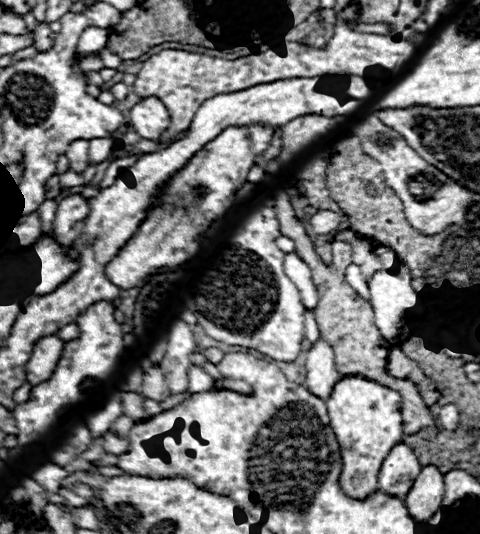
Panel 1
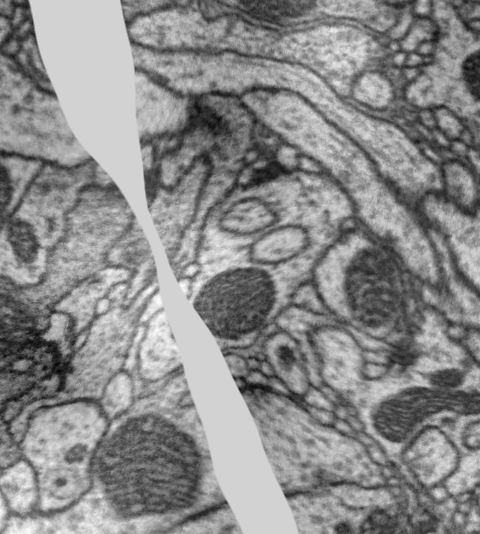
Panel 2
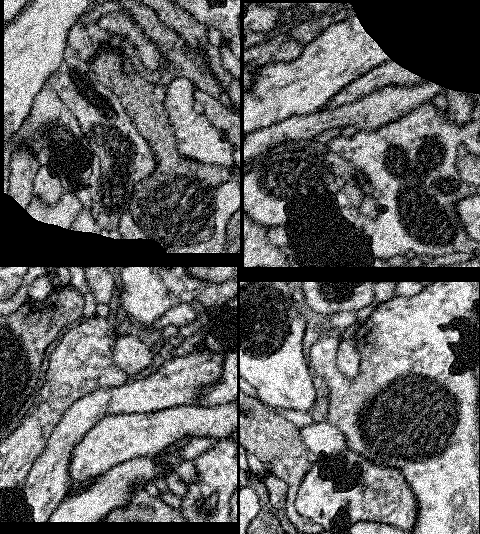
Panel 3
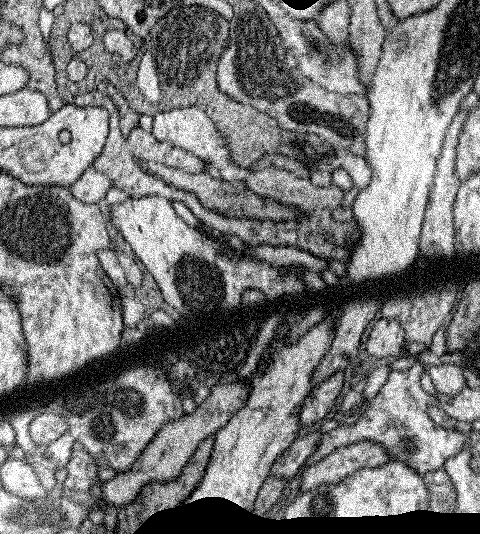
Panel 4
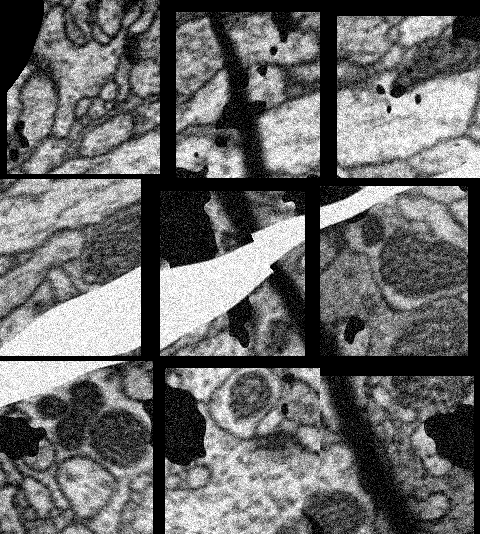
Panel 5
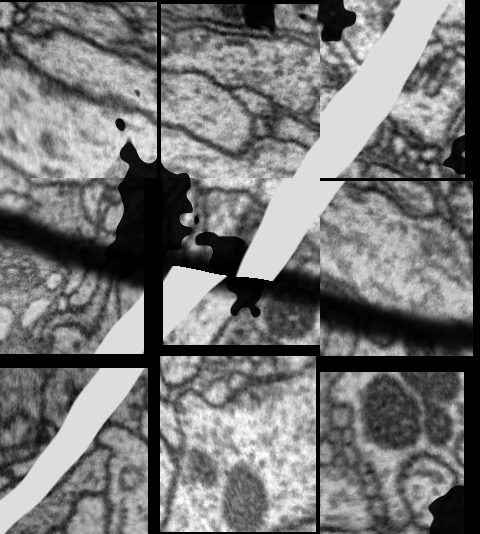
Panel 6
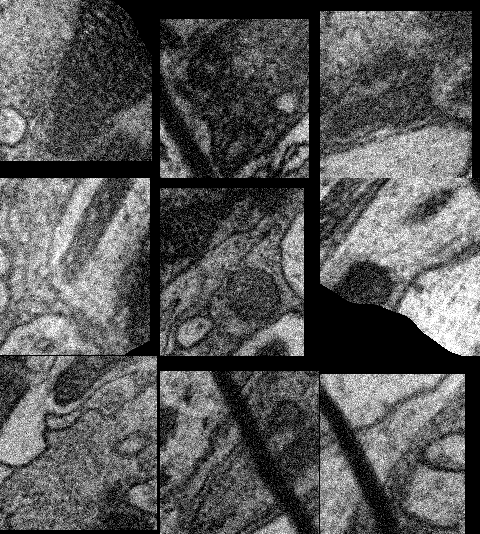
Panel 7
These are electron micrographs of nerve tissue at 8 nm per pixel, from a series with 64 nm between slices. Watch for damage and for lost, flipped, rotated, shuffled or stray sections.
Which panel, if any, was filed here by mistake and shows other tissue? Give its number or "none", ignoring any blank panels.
7

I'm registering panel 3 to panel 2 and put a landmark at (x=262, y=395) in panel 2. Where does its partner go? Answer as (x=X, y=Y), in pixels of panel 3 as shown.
(x=368, y=334)

